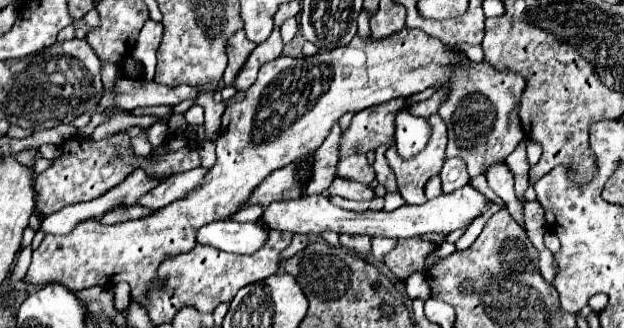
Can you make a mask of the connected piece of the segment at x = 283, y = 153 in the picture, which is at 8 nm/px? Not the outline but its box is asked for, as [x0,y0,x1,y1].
[26,27,526,305]

